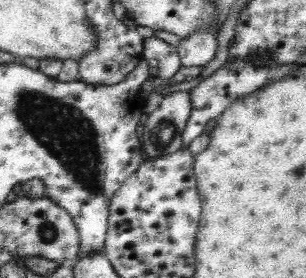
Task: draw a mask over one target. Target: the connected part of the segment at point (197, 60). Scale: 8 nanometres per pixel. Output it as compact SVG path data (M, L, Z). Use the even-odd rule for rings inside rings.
M212 27L196 31L187 39L179 41L177 48L180 57L180 67L202 68L208 64L216 54L218 41Z

